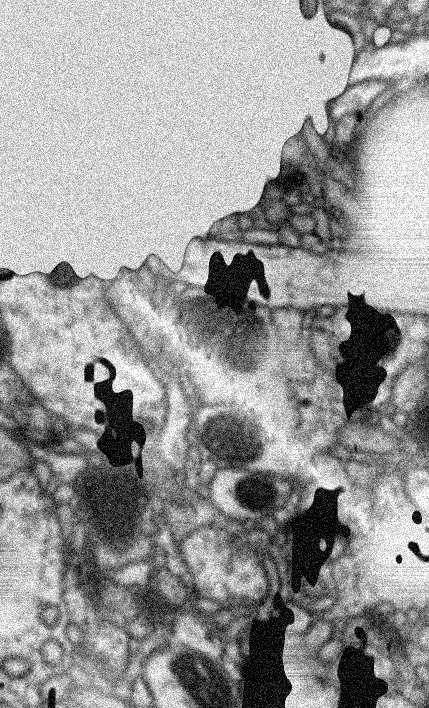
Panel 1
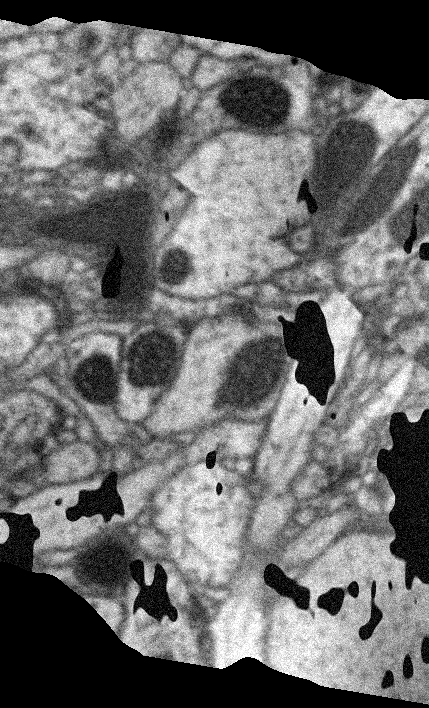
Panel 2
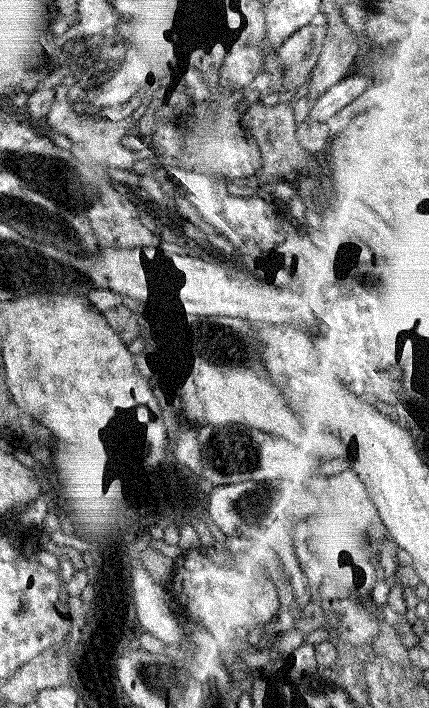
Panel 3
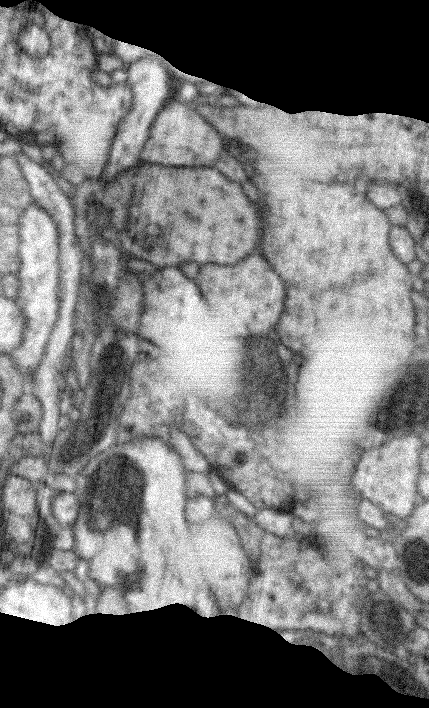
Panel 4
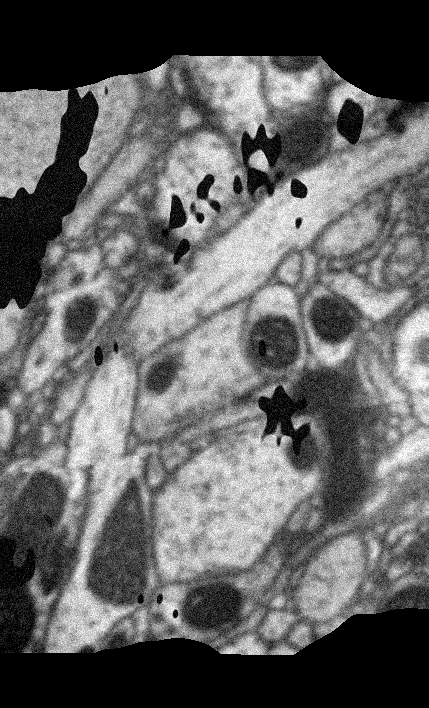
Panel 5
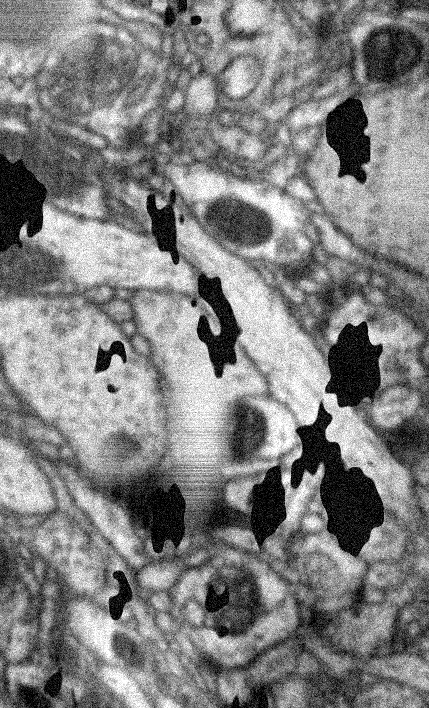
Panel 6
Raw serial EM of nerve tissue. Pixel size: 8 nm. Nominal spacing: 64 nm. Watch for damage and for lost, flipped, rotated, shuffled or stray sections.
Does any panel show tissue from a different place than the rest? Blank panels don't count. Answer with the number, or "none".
4

